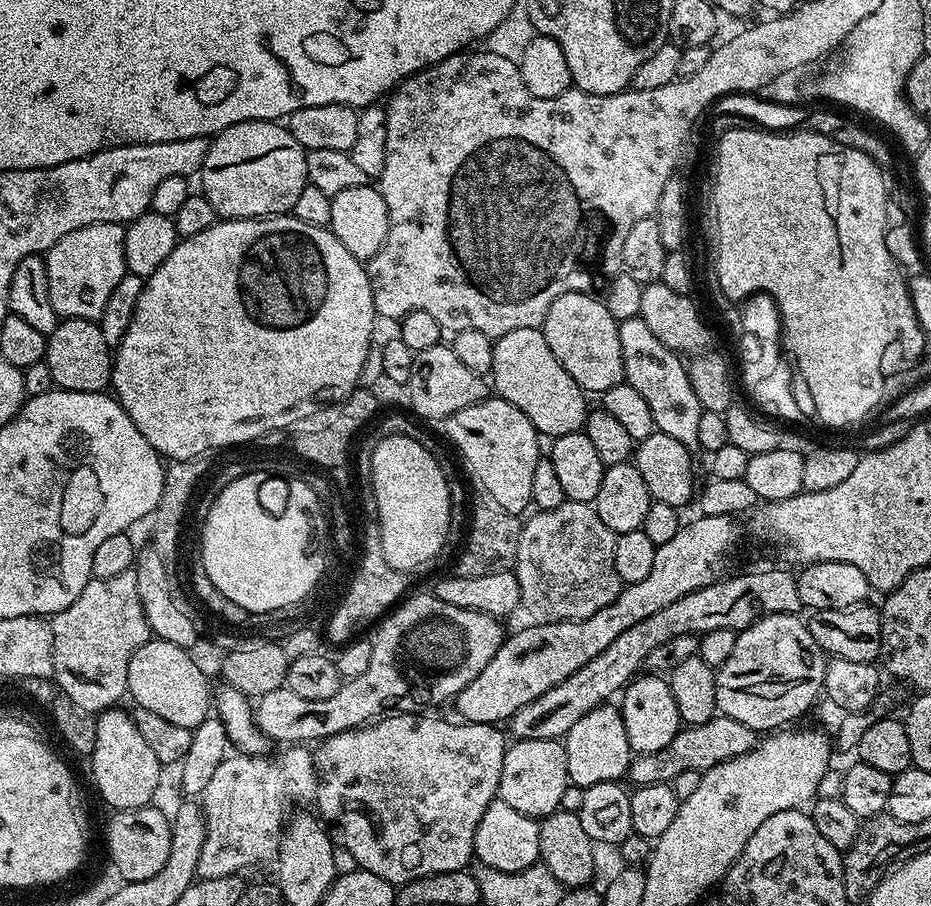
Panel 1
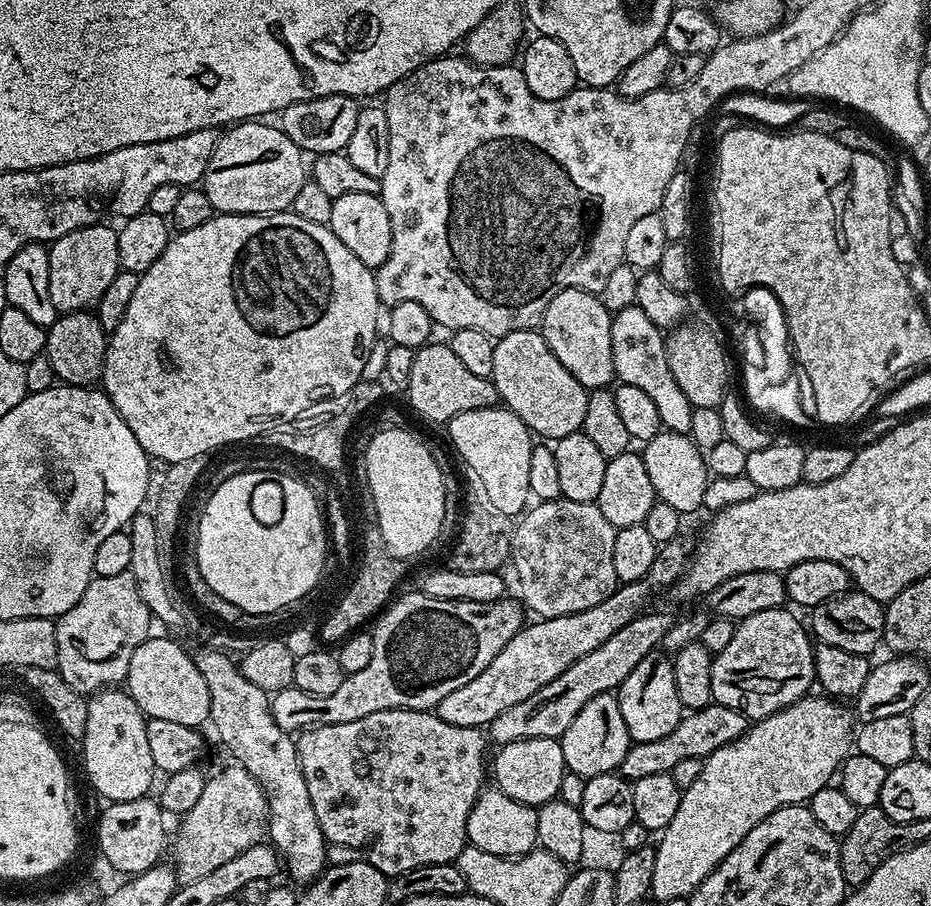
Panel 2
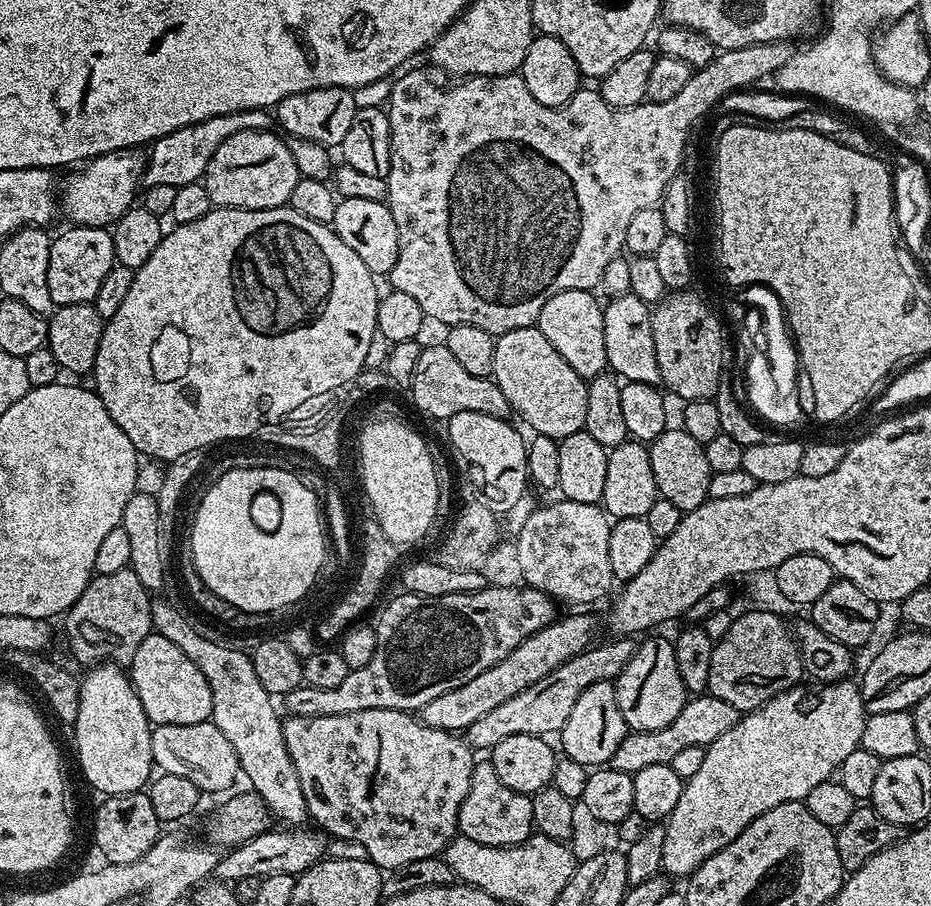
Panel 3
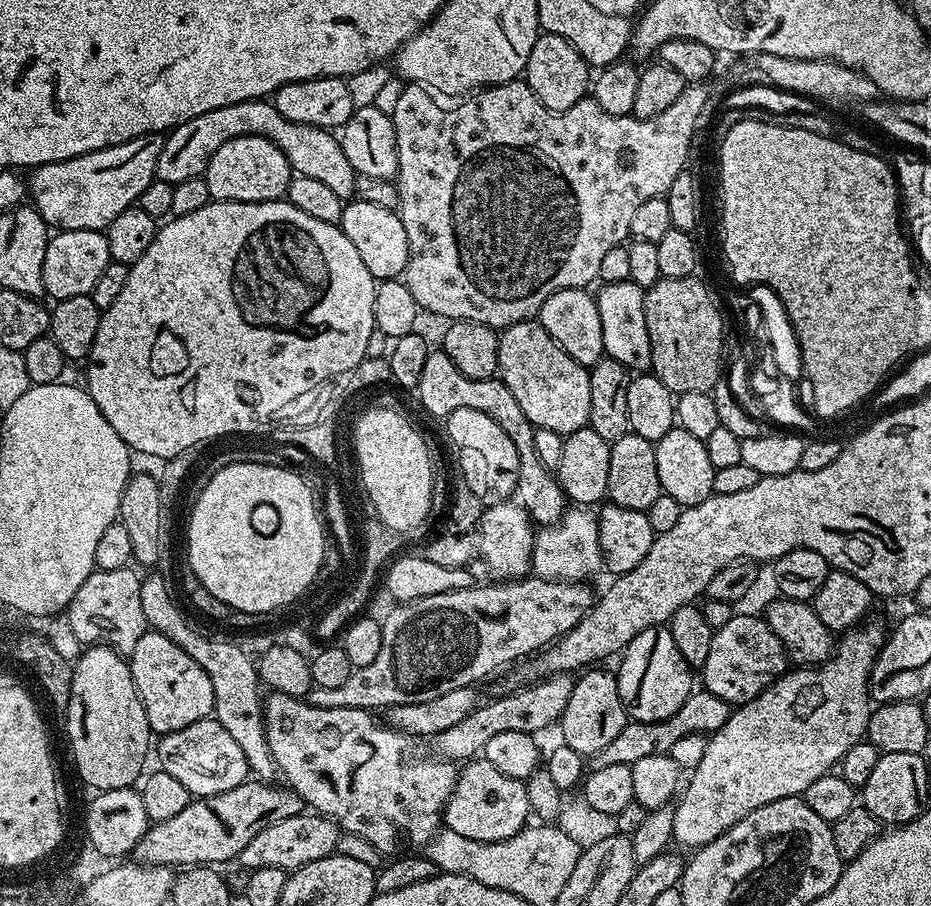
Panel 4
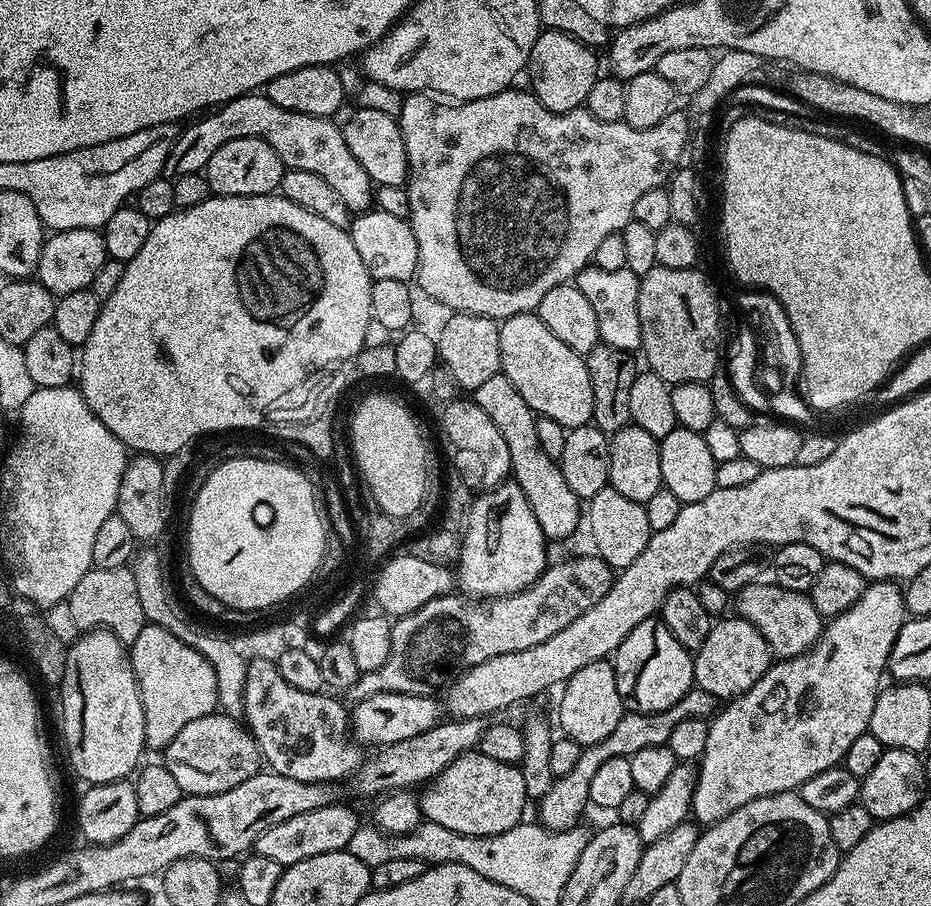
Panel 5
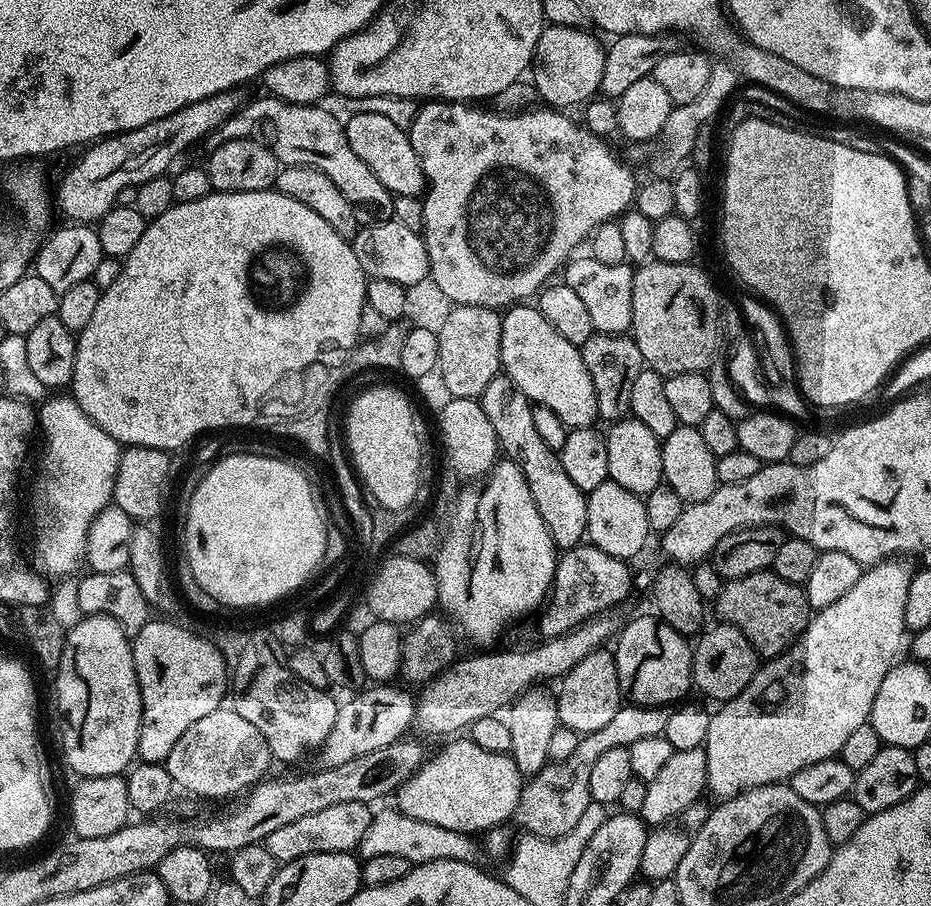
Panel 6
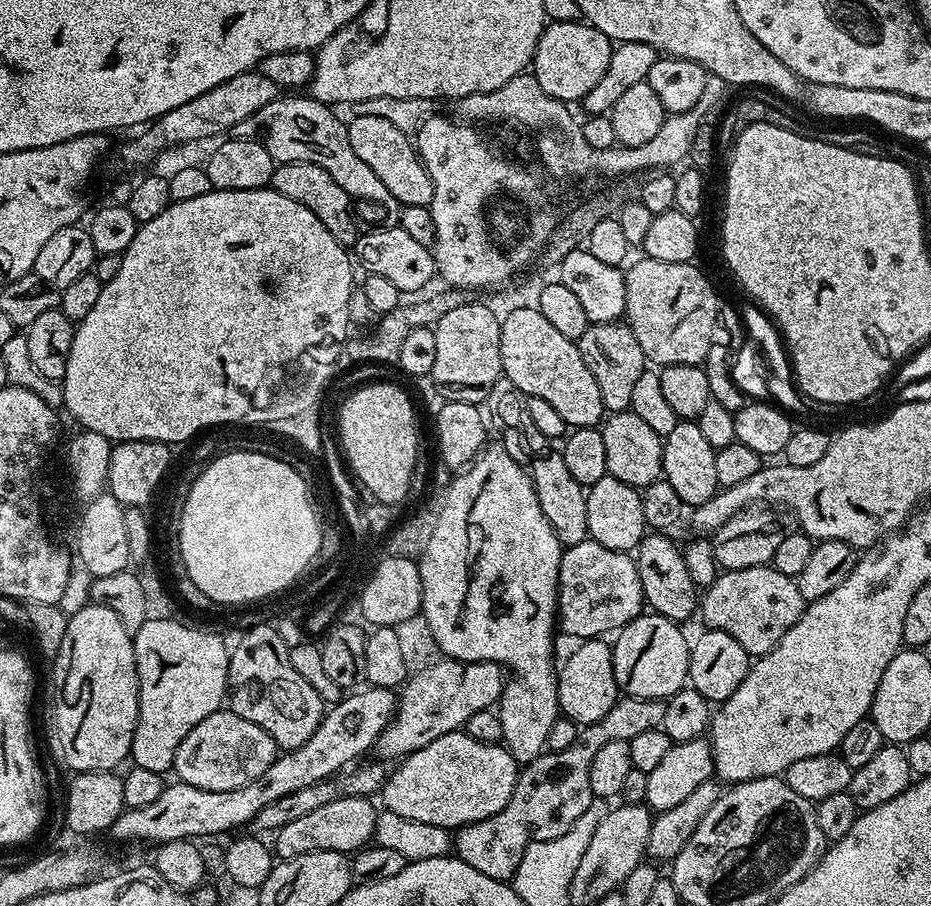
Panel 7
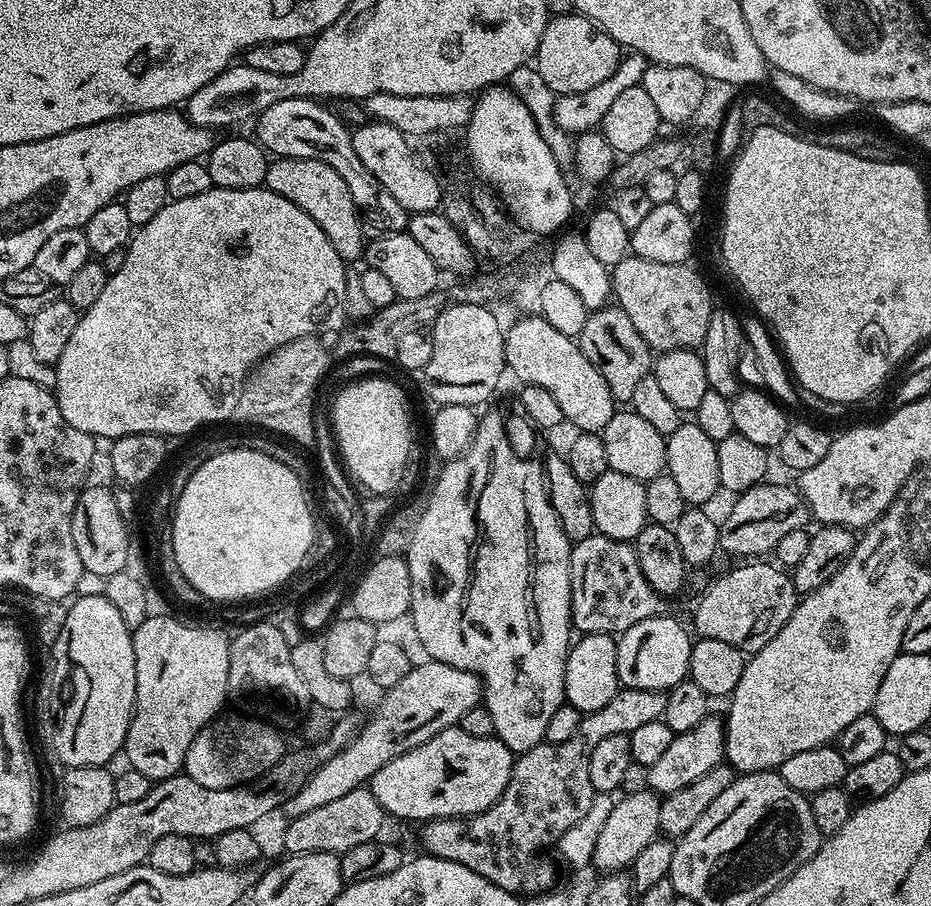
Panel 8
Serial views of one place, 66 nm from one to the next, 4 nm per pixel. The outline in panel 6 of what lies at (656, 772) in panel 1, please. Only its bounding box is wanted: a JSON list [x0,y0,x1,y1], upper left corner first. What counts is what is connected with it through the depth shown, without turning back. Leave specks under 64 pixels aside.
[514,703,669,836]

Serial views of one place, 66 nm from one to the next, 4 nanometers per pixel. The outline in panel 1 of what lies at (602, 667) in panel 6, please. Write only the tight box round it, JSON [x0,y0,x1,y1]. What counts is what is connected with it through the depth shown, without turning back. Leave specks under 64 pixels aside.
[562,702,634,789]

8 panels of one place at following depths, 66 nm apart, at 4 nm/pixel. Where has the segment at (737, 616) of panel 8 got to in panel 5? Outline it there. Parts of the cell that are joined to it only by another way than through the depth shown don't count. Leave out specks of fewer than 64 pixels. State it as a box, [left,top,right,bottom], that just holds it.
[734,582,825,660]

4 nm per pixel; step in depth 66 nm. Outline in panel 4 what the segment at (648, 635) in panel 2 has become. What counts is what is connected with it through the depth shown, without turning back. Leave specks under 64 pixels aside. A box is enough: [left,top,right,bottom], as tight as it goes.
[434,675,574,762]

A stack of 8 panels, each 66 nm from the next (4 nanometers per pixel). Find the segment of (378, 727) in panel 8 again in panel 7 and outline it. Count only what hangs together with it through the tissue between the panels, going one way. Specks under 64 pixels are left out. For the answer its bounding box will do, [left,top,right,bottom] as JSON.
[374,658,506,762]

